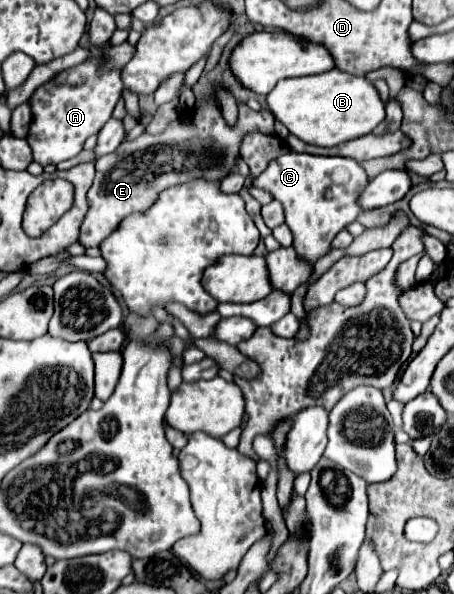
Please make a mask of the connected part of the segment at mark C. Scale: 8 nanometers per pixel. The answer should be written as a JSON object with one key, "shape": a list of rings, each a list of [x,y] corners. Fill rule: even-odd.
{"shape":[[[293,151],[271,161],[265,173],[255,179],[255,187],[267,189],[283,203],[285,223],[293,231],[293,247],[311,263],[329,253],[333,237],[357,219],[359,197],[367,183],[363,165],[351,157],[319,157]],[[333,171],[337,171],[337,179],[333,179]]]}

